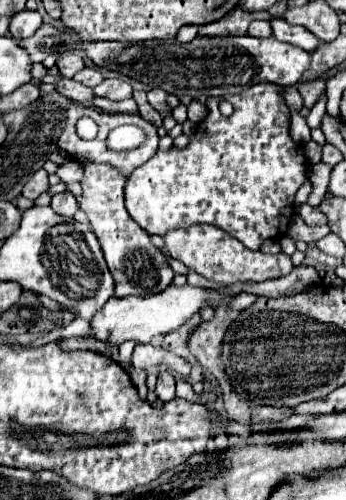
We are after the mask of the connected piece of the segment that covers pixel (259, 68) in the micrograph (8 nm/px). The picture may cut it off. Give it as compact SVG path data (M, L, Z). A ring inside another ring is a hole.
M43 23L33 37L19 41L35 63L41 63L41 51L59 55L63 51L79 51L93 61L95 67L105 67L123 73L131 79L145 83L151 89L163 89L171 95L207 95L223 97L227 93L239 93L239 87L251 87L261 81L271 81L281 87L297 87L301 75L309 69L311 55L295 45L277 41L275 37L255 39L243 37L195 37L191 43L179 41L143 41L143 43L117 43L117 41L83 41L71 29L57 29L51 23Z

